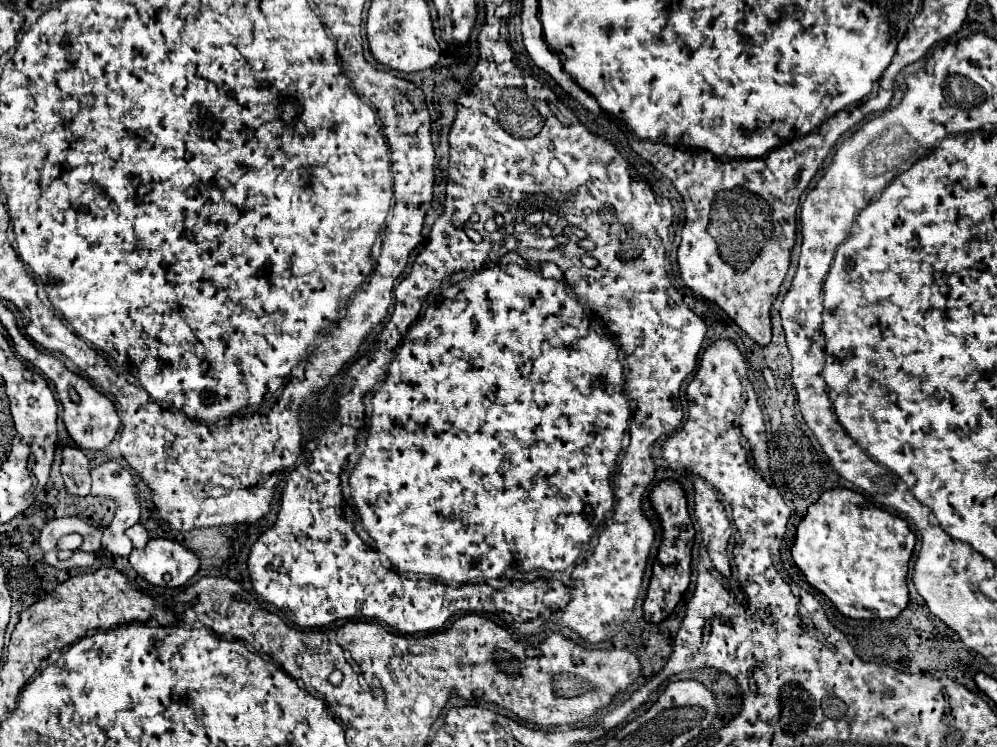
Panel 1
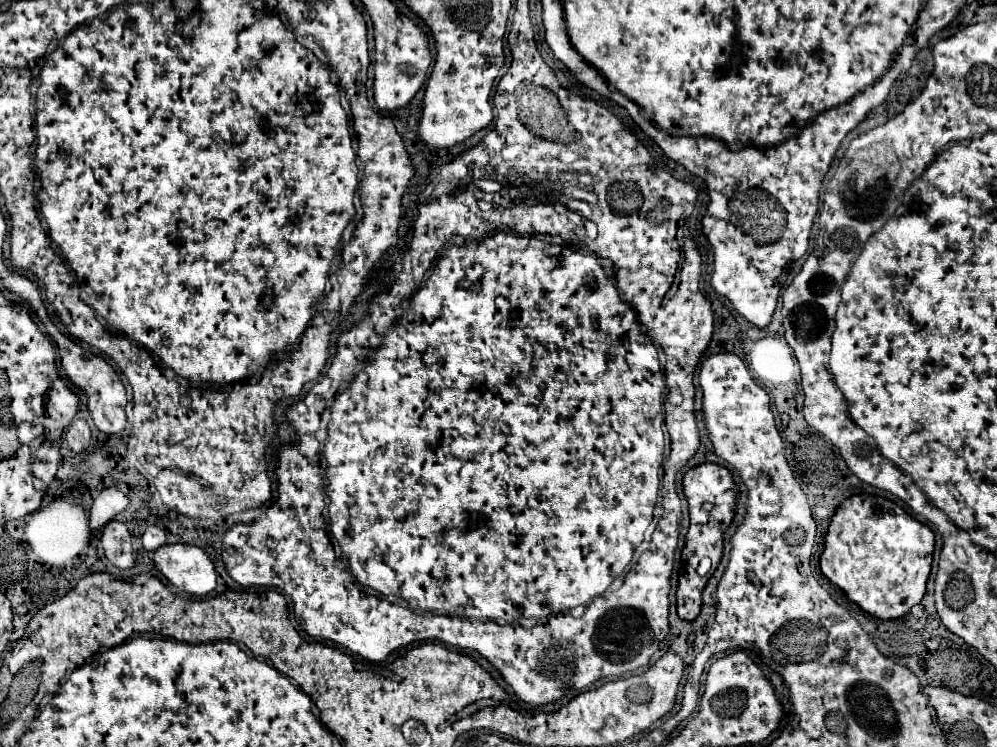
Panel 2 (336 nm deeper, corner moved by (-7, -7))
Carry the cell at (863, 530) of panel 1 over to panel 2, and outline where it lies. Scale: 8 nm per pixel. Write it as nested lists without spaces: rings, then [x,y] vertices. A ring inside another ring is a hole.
[[[861,493],[845,499],[831,517],[829,531],[825,537],[825,549],[819,557],[819,563],[823,575],[839,589],[843,589],[845,595],[863,611],[879,619],[897,619],[903,617],[913,605],[917,605],[925,595],[925,585],[933,561],[933,545],[933,531],[927,525],[919,523],[915,517],[907,515],[897,503],[883,497],[877,499],[873,495]],[[875,505],[883,505],[883,515],[873,513]]]

